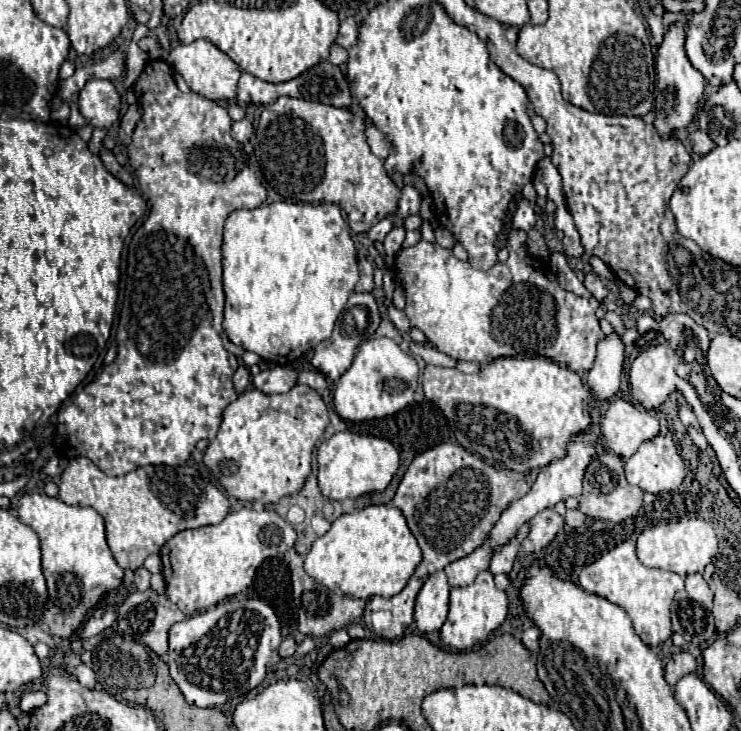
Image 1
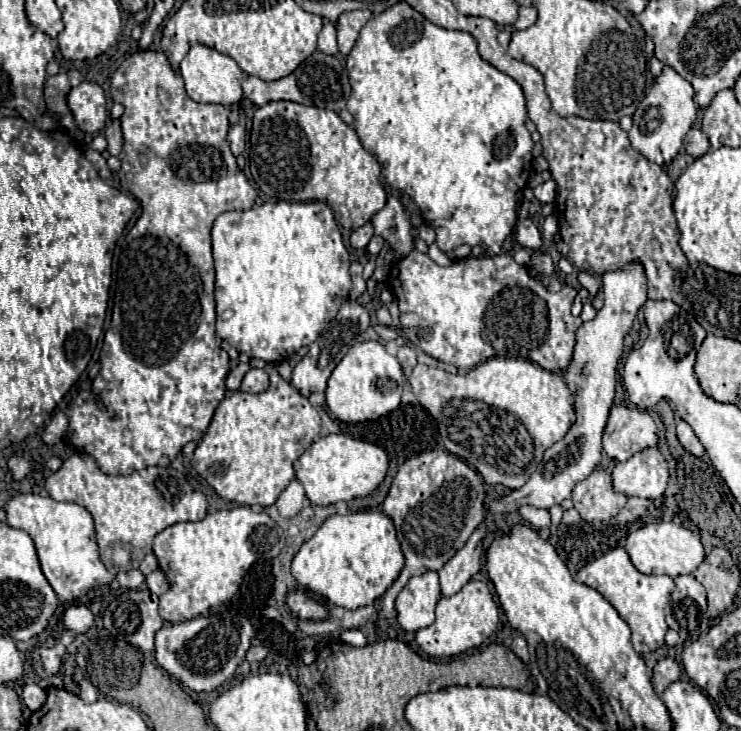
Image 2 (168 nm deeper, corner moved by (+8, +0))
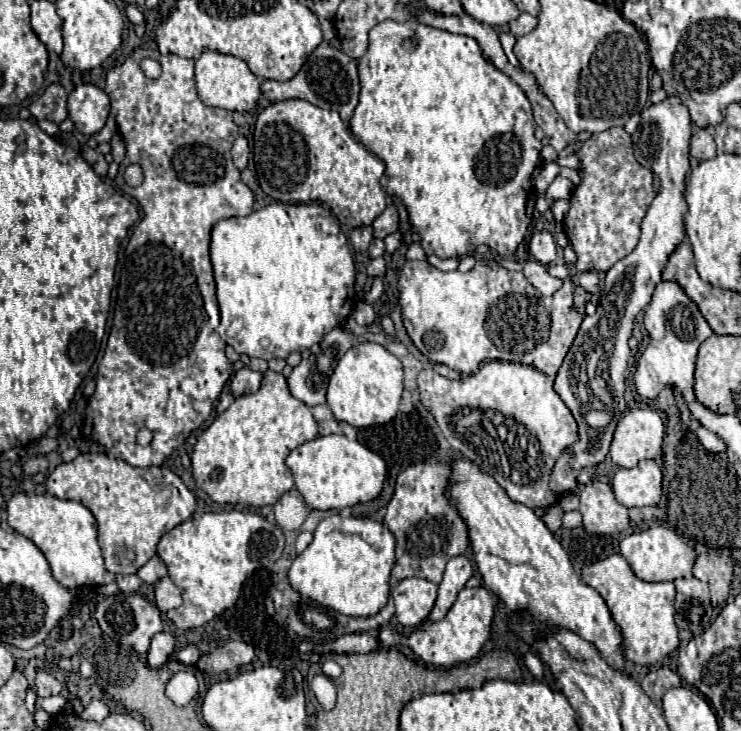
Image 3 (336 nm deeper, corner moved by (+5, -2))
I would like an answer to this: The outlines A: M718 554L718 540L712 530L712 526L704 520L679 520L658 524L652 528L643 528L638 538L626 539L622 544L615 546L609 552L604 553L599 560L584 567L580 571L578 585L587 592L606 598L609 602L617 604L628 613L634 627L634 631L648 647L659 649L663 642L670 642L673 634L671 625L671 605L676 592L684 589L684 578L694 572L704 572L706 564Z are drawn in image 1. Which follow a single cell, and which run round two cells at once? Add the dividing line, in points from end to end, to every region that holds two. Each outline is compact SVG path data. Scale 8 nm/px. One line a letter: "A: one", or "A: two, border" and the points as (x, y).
A: two, border (636, 540), (636, 556), (646, 566), (674, 571), (683, 578)

